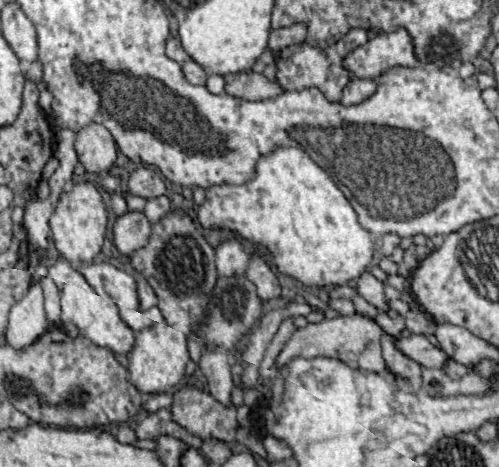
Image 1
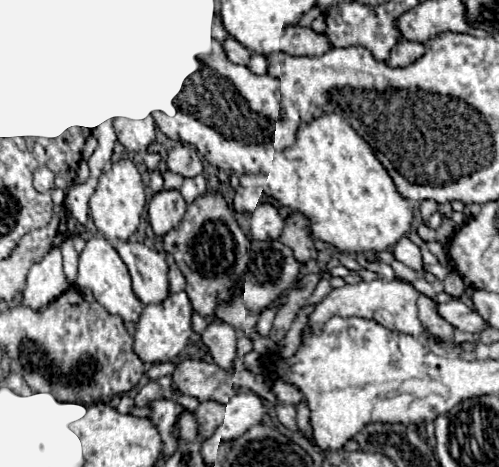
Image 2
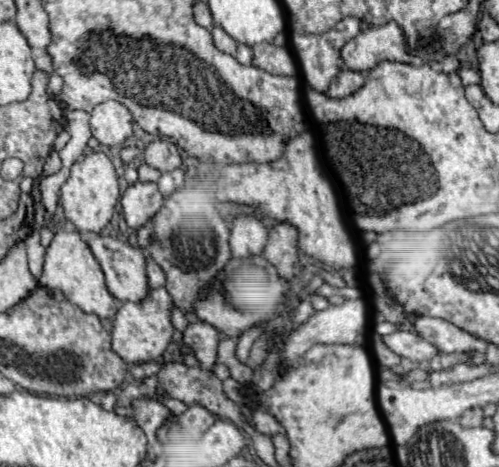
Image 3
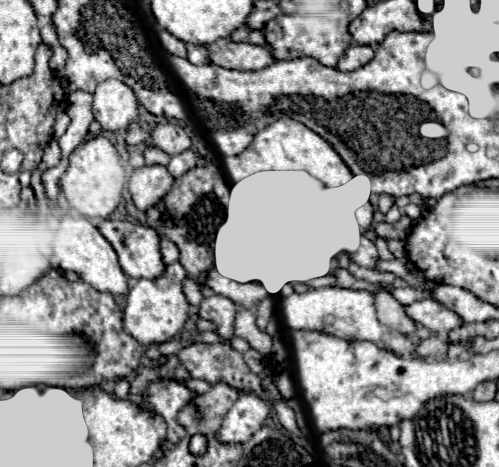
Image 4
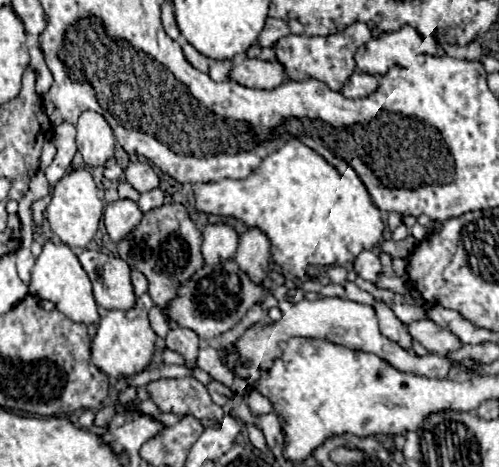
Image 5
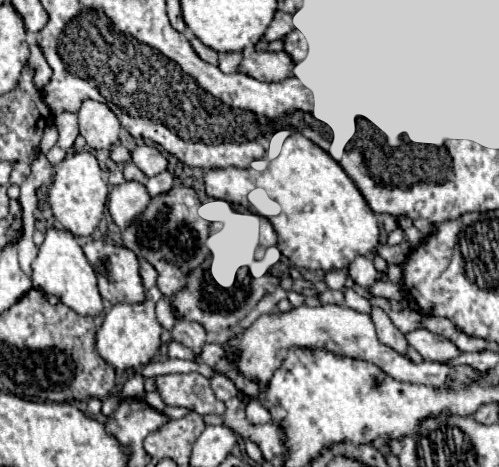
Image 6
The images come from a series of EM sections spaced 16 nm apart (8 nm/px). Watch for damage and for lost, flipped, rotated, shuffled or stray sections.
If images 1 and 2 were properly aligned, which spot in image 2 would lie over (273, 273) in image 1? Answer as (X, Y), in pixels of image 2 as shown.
(310, 239)

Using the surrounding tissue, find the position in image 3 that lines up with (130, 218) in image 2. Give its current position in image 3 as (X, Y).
(103, 211)

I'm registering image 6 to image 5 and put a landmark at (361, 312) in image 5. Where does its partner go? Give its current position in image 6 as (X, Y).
(359, 319)

